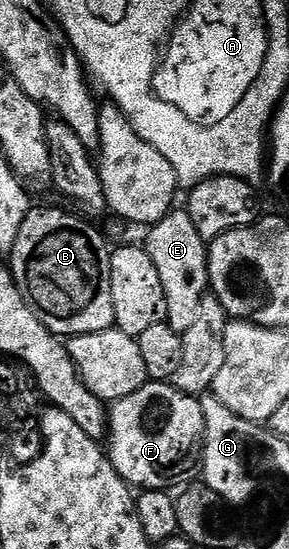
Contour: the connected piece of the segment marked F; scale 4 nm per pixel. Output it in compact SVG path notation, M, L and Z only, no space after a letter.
M148 380L133 395L125 395L125 399L110 406L105 452L117 475L128 485L139 491L167 491L172 488L170 485L186 482L186 477L200 468L204 431L205 415L199 397L182 393L166 381Z

